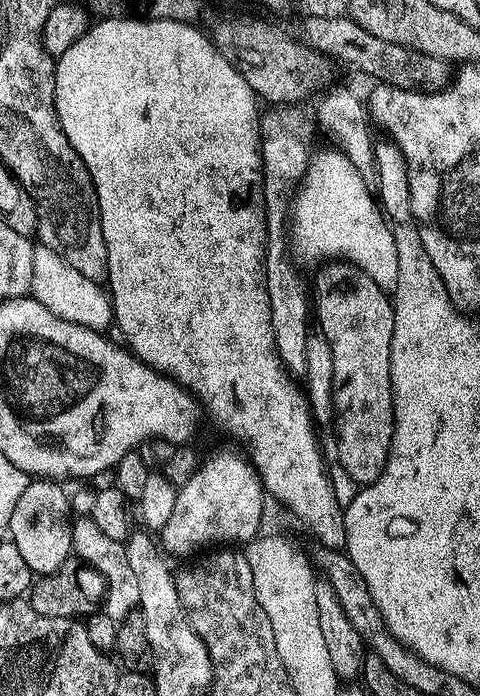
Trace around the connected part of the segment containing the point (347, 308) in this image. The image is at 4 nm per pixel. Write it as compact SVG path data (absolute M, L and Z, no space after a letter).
M328 262L324 269L316 276L316 292L314 288L314 320L320 323L319 335L327 344L332 355L332 383L334 389L334 425L336 424L336 456L340 459L340 468L356 483L356 486L373 484L382 474L382 470L388 461L390 446L394 438L394 414L392 413L392 383L390 382L390 342L394 342L394 310L389 293L383 292L361 268L356 268L347 262Z

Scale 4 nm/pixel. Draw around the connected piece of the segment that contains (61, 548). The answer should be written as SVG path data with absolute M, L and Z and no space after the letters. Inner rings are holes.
M47 478L29 481L25 493L18 498L18 503L14 506L13 517L10 518L9 537L36 576L56 572L73 553L73 519L70 502L63 488L59 481Z

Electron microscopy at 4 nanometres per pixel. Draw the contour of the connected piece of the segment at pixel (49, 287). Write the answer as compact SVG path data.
M43 246L33 247L34 270L32 271L31 295L50 314L58 314L66 322L74 322L78 326L86 326L95 332L104 332L107 324L113 323L112 301L109 293L97 281L90 278L82 278L78 270L74 270L62 258L49 248Z

